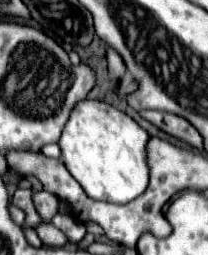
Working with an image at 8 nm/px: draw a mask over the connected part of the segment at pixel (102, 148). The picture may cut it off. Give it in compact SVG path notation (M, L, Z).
M82 100L76 108L74 114L70 114L70 120L62 132L62 140L58 142L62 148L62 160L68 172L74 176L74 180L84 188L84 192L94 198L94 200L104 200L104 202L114 202L114 204L128 204L136 196L140 196L146 186L148 186L148 140L150 134L134 122L126 112L98 100Z

